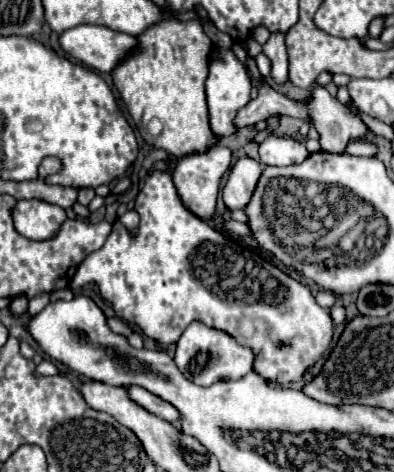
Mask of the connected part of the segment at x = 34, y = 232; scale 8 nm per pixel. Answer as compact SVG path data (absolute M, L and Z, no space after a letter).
M18 200L12 208L14 228L30 240L52 238L60 224L66 220L66 212L60 206L42 200Z

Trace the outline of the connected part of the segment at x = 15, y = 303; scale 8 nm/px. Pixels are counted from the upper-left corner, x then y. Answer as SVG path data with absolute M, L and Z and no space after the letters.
M16 296L16 298L12 298L8 310L12 316L22 316L28 312L28 300L24 296Z

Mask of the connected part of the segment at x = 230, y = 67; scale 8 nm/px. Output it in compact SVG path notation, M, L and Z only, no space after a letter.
M218 48L218 52L220 52L220 60L210 60L208 64L210 74L206 80L210 126L218 136L232 136L238 132L238 128L232 128L232 116L236 116L236 112L250 102L250 76L242 66L242 62L238 62L230 50Z

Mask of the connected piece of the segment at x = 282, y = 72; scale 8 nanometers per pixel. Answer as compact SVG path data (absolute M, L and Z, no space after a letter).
M276 32L270 36L270 40L264 44L264 54L270 58L272 62L272 80L276 84L286 84L288 82L288 54L286 54L286 46L284 46L284 34Z

